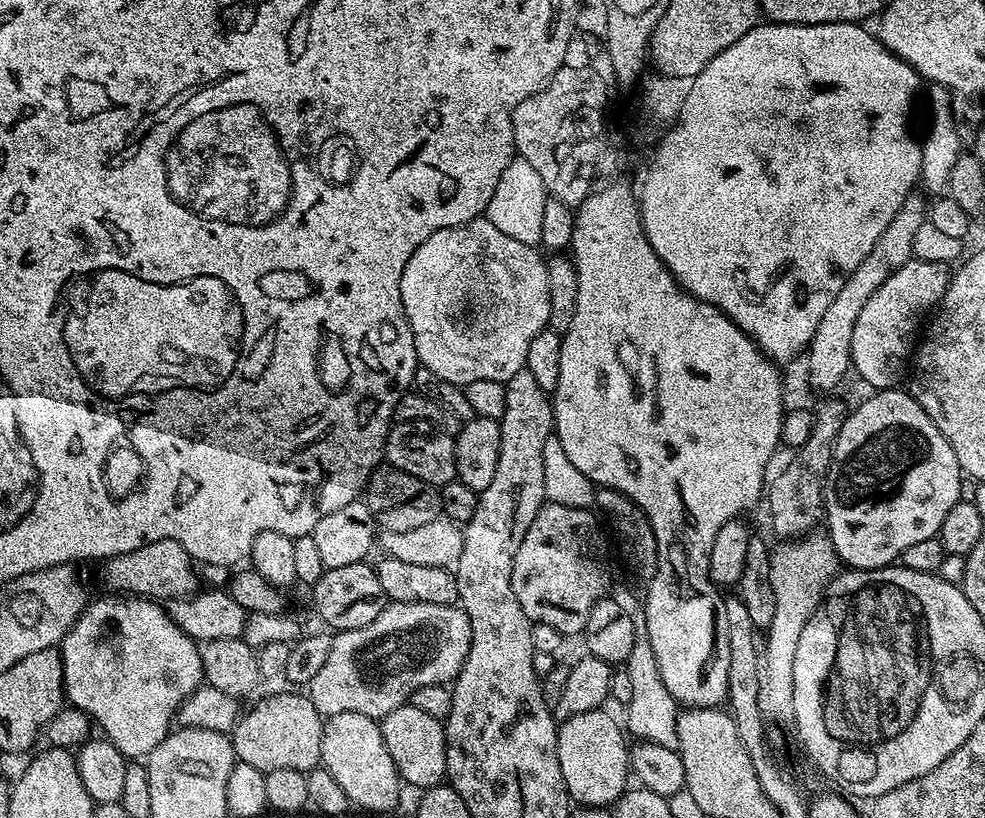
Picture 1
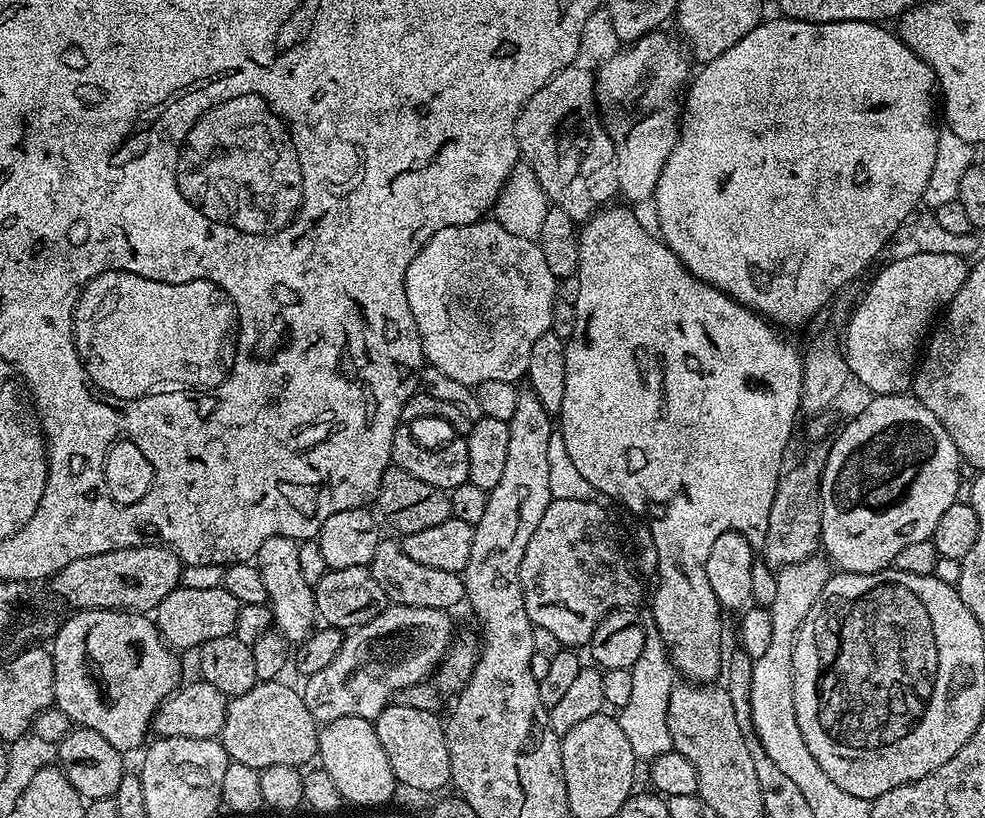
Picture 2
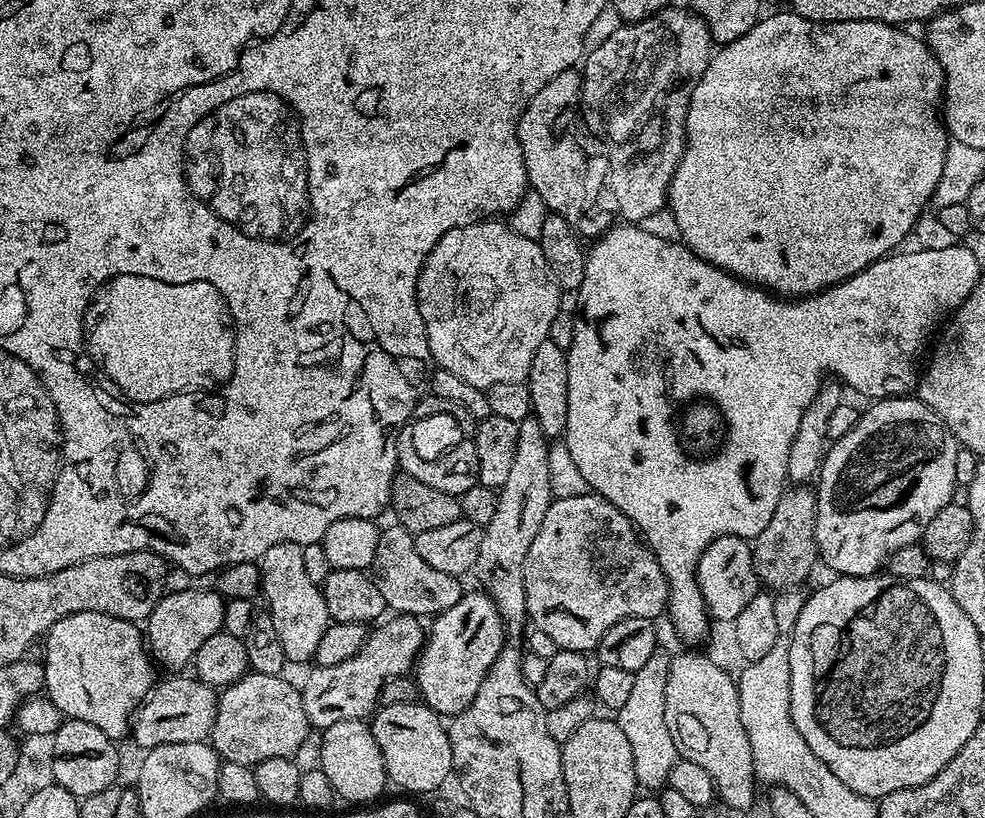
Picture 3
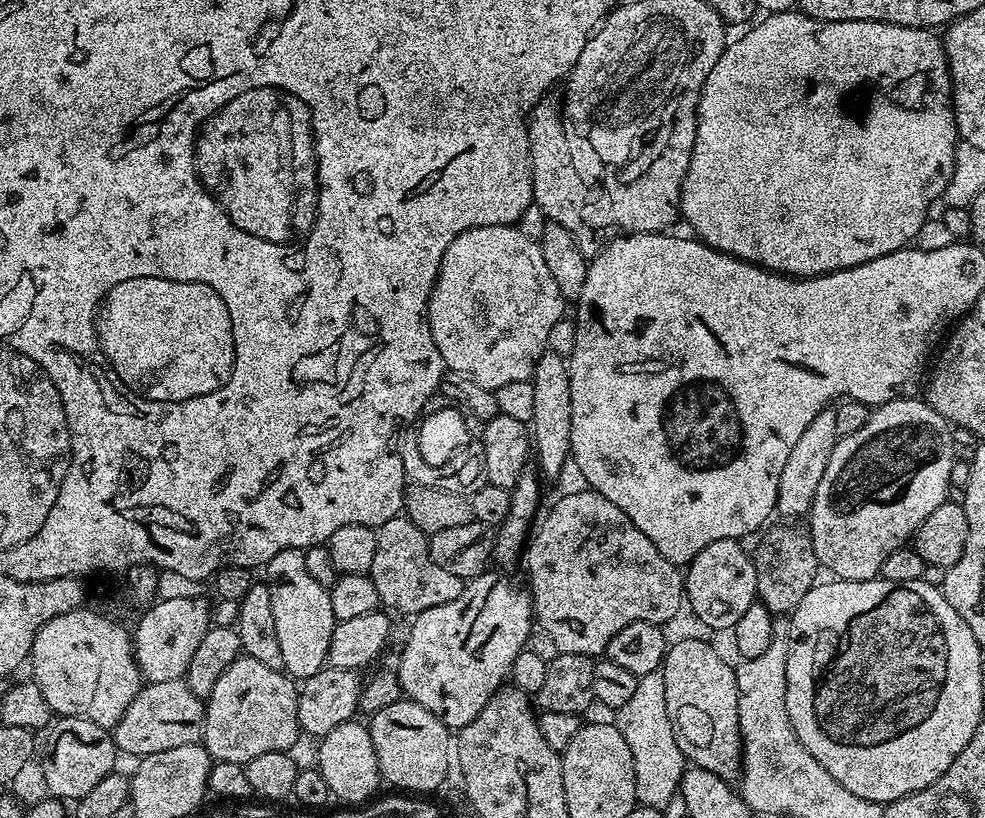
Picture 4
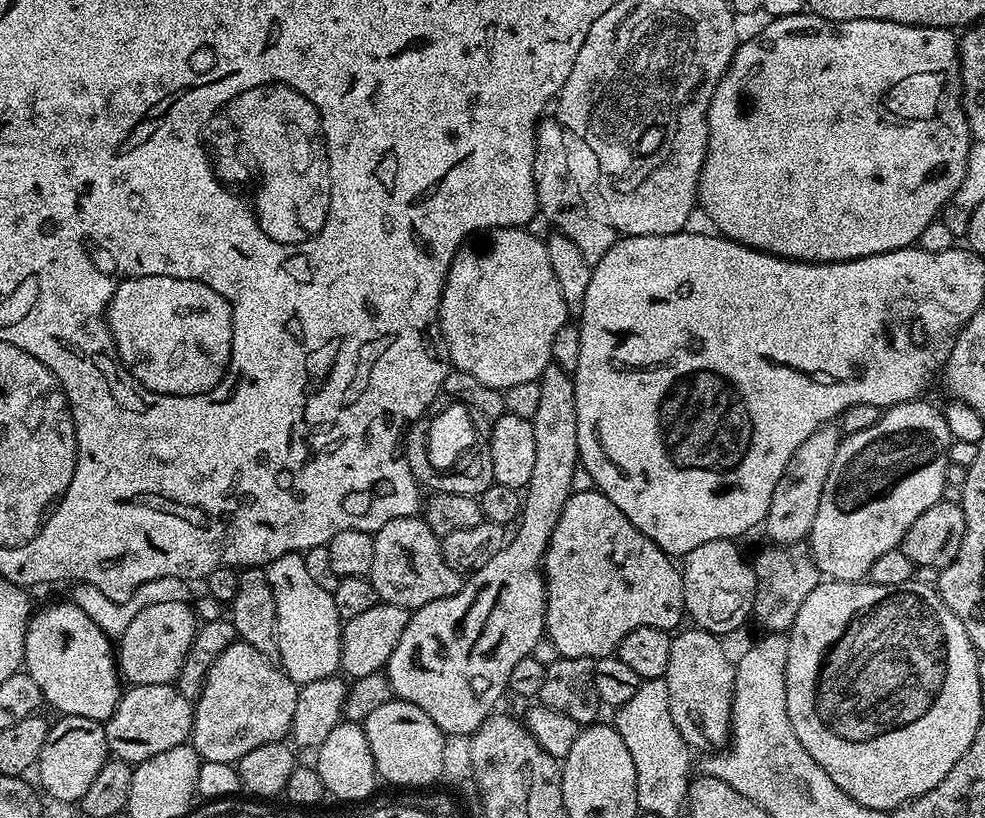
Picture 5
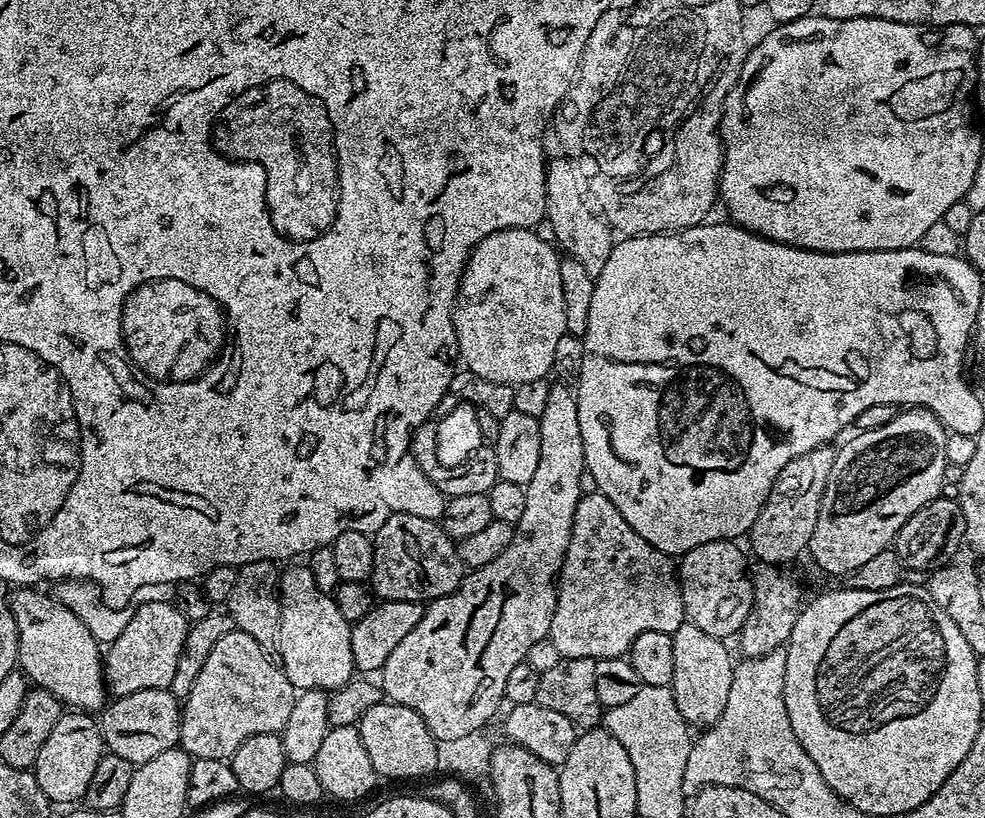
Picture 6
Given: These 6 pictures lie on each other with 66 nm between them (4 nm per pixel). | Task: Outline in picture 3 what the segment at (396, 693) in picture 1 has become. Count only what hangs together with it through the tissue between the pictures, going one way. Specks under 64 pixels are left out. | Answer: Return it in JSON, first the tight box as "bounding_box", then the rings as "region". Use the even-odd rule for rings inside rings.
{"bounding_box":[300,614,425,730],"region":[[[396,614],[391,618],[393,620],[385,619],[369,631],[362,650],[358,650],[354,658],[346,658],[346,662],[329,668],[313,667],[313,672],[305,678],[300,697],[313,729],[323,730],[334,726],[334,722],[371,717],[378,707],[382,686],[386,686],[390,678],[407,676],[413,671],[420,649],[424,647],[425,625],[420,625],[423,623],[418,616]]]}

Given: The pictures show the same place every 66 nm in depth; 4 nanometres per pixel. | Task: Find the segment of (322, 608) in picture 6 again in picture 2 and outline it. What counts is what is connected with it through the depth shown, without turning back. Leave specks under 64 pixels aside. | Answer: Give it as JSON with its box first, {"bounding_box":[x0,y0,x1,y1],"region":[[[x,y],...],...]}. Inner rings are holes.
{"bounding_box":[254,536,318,642],"region":[[[285,536],[266,538],[254,558],[254,563],[264,587],[264,595],[276,617],[275,627],[289,642],[299,642],[312,635],[318,624],[316,615],[316,593],[313,585],[306,582],[298,562],[300,544]]]}

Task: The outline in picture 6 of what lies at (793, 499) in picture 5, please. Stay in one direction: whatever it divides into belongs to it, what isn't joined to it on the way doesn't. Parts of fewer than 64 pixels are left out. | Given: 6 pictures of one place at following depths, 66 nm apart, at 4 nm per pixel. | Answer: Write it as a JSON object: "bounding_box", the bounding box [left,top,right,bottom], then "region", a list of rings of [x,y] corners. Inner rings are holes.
{"bounding_box":[750,443,836,566],"region":[[[831,443],[823,444],[820,448],[814,450],[806,450],[806,454],[798,454],[798,458],[790,458],[790,462],[786,462],[786,466],[782,466],[782,470],[778,474],[778,478],[774,482],[774,486],[770,490],[770,494],[766,498],[766,502],[762,506],[762,510],[758,514],[758,518],[753,522],[750,529],[752,535],[752,552],[755,558],[761,564],[774,564],[777,566],[791,565],[791,560],[796,560],[800,555],[809,551],[812,539],[814,538],[814,526],[818,526],[818,510],[822,506],[822,494],[826,490],[826,482],[830,482],[830,470],[834,470],[834,458],[836,457],[836,448]]]}

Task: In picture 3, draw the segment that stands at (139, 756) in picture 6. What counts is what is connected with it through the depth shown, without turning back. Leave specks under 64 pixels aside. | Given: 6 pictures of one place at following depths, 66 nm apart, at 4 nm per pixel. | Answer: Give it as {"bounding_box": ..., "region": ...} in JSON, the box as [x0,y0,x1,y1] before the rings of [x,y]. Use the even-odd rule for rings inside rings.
{"bounding_box":[130,674,217,750],"region":[[[172,674],[169,680],[155,685],[136,710],[130,725],[130,740],[140,750],[157,748],[160,744],[174,742],[207,741],[216,721],[217,689],[196,679],[192,674]]]}

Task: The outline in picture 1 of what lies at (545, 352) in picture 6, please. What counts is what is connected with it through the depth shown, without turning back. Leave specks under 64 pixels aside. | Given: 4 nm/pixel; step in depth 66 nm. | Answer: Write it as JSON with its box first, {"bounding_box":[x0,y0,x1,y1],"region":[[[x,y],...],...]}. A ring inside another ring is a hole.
{"bounding_box":[400,218,551,386],"region":[[[477,218],[430,234],[430,238],[410,254],[400,283],[402,306],[414,334],[419,367],[434,370],[438,378],[461,386],[482,378],[506,382],[514,378],[514,374],[525,371],[530,342],[549,327],[551,316],[548,265],[545,257],[536,252],[535,247],[502,234],[487,218]]]}

